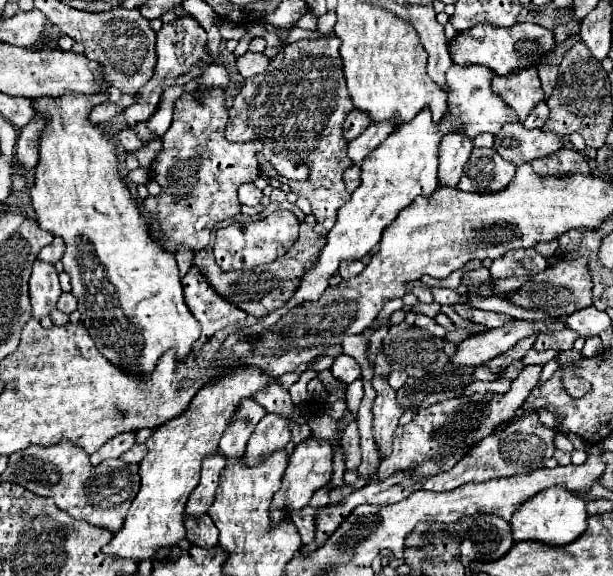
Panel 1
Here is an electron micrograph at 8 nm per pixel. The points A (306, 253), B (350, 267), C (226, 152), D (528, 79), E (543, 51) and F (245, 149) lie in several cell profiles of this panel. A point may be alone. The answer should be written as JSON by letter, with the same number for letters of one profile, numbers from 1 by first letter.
{"A":1,"B":2,"C":3,"D":4,"E":5,"F":3}

